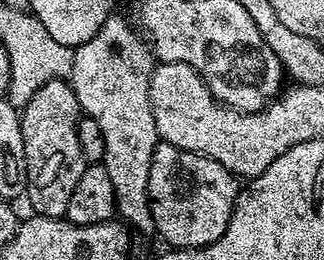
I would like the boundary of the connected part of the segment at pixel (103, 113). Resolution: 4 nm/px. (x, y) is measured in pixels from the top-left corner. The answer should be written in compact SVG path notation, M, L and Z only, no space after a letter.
M108 17L94 36L75 46L70 84L83 116L94 119L94 123L98 123L98 131L102 131L102 164L106 175L110 175L110 183L114 183L119 220L133 230L141 229L151 234L154 226L148 184L152 174L152 156L158 144L150 103L154 54L149 42L133 29L124 17Z

